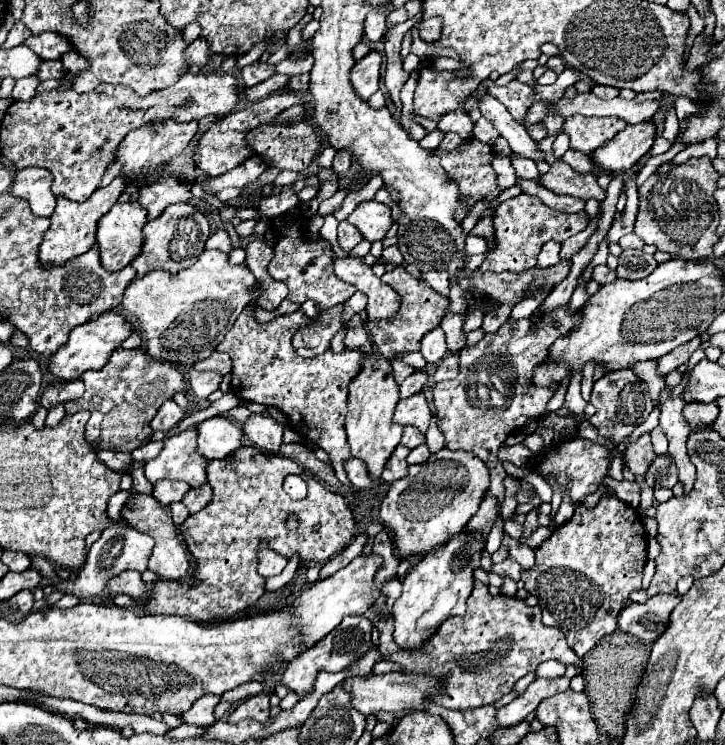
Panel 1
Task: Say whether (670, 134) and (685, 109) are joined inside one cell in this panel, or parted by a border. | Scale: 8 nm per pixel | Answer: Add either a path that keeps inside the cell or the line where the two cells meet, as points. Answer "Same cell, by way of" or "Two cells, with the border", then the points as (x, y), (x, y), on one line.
Two cells, with the border (674, 109), (679, 121), (680, 133)

